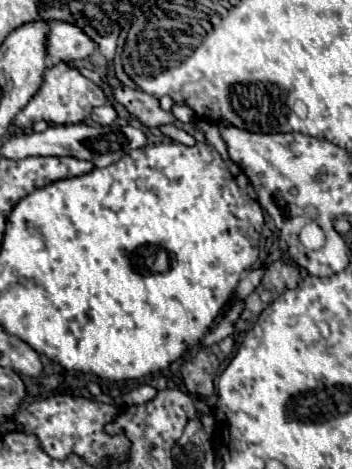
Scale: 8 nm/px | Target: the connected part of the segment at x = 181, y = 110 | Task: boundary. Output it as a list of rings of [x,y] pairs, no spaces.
[[[173,106],[173,110],[171,110],[171,114],[179,120],[179,122],[183,122],[183,124],[189,124],[189,122],[193,122],[193,110],[191,108],[187,108],[187,106]]]

